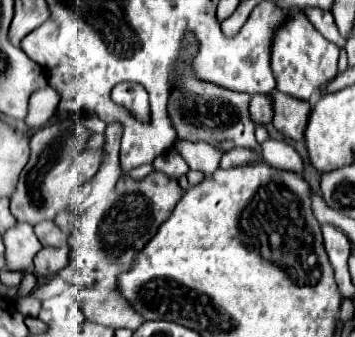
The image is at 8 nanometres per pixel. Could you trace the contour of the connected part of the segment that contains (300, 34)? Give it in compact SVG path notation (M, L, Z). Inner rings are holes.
M295 17L291 25L283 25L279 37L275 37L275 49L271 51L271 67L277 81L277 89L301 101L313 101L337 75L339 49L327 41L307 17Z

